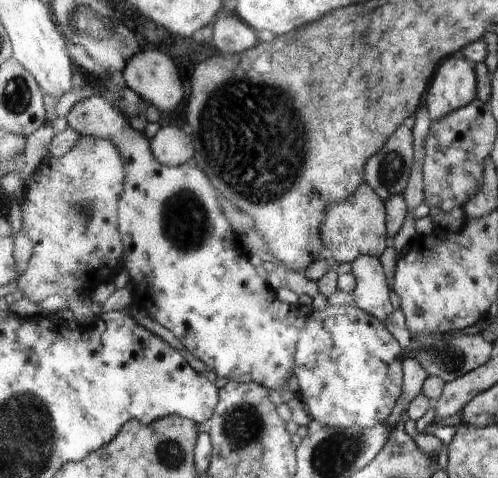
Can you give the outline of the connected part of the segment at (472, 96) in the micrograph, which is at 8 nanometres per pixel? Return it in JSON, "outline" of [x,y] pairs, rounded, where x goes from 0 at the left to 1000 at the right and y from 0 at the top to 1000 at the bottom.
{"outline":[[[906,117],[884,134],[853,201],[863,251],[882,253],[960,205],[960,161],[952,138],[930,117]]]}

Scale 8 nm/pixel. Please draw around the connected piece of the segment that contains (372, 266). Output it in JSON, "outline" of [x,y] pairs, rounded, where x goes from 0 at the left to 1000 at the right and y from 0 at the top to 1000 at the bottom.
{"outline":[[[723,533],[705,556],[705,571],[715,588],[709,607],[715,638],[739,661],[773,672],[789,644],[779,621],[781,598],[763,542],[753,536]]]}

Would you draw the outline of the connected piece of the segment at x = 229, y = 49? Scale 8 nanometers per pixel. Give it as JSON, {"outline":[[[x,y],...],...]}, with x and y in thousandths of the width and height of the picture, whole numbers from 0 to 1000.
{"outline":[[[442,33],[426,63],[428,90],[450,117],[496,107],[518,88],[504,52],[494,54],[494,46],[474,33]]]}

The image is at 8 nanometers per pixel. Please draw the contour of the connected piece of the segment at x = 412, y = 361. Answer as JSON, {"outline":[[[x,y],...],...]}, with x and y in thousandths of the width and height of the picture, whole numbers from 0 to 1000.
{"outline":[[[819,747],[811,751],[811,812],[793,845],[791,858],[779,870],[777,885],[791,895],[803,870],[817,860],[819,847],[849,814],[851,797],[859,791],[857,774],[841,759],[839,751]]]}

